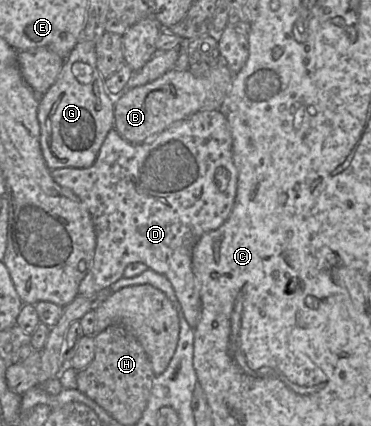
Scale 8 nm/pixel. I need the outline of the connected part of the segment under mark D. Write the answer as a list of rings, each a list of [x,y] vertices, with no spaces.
[[[220,110],[200,111],[140,144],[126,141],[113,128],[90,167],[54,169],[51,176],[58,185],[71,189],[81,199],[95,228],[93,262],[79,285],[78,294],[89,296],[110,287],[123,277],[127,265],[142,262],[170,281],[188,324],[196,328],[202,301],[192,269],[193,248],[204,234],[219,228],[229,218],[237,193],[232,136],[224,113]]]

